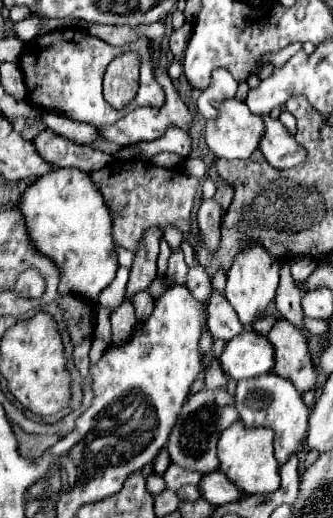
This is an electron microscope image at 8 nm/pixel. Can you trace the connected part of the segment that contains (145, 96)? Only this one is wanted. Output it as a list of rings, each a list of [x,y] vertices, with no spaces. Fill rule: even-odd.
[[[61,28],[55,32],[47,32],[37,36],[35,40],[27,42],[27,52],[21,56],[21,68],[25,72],[25,84],[27,84],[27,102],[41,110],[55,110],[65,114],[67,118],[75,122],[87,122],[95,128],[113,124],[137,106],[153,106],[159,108],[165,102],[163,88],[157,84],[155,76],[151,74],[151,58],[149,58],[149,44],[147,38],[139,38],[133,44],[127,44],[123,48],[109,46],[107,42],[89,36],[87,32],[79,32],[75,28]],[[125,52],[135,52],[141,58],[141,78],[139,78],[139,90],[135,98],[123,106],[121,110],[115,110],[107,100],[103,98],[103,74],[109,62]]]

